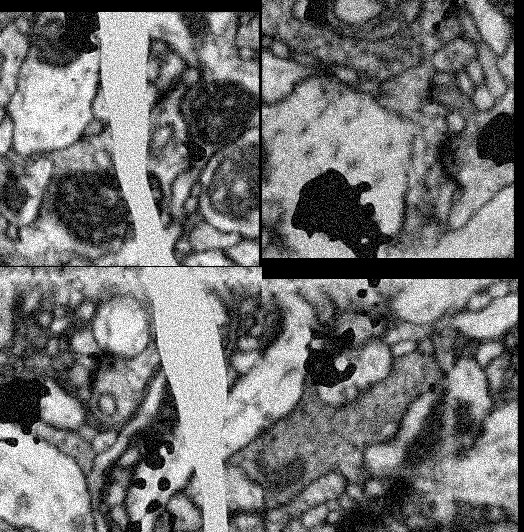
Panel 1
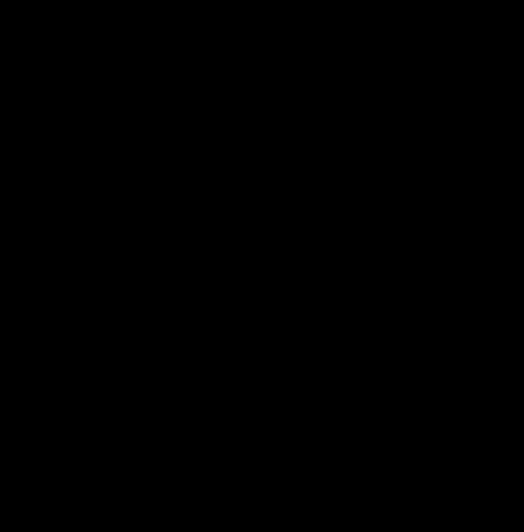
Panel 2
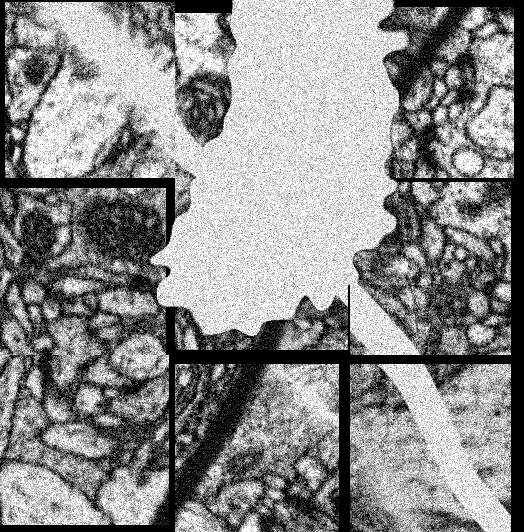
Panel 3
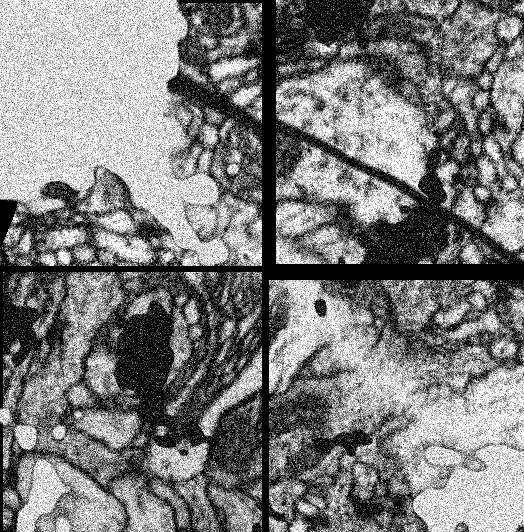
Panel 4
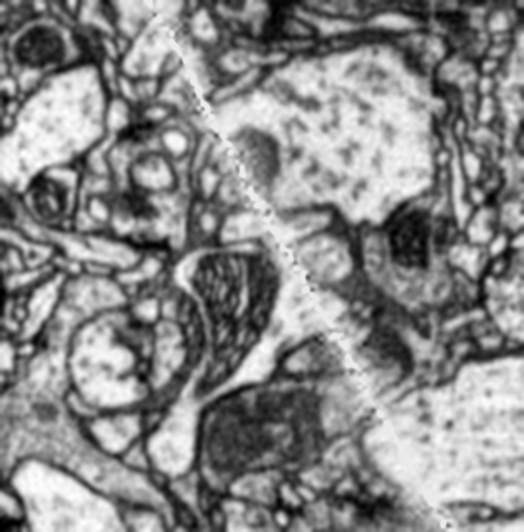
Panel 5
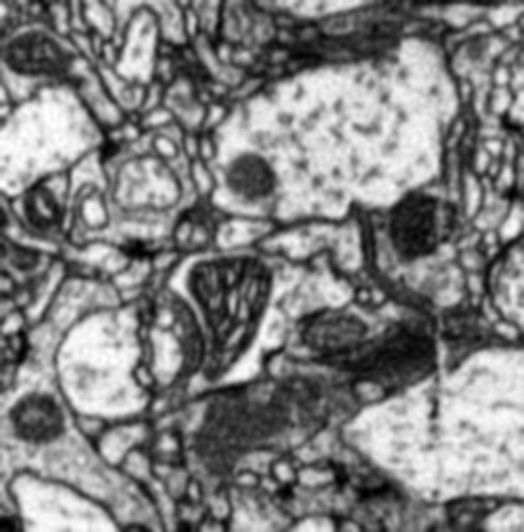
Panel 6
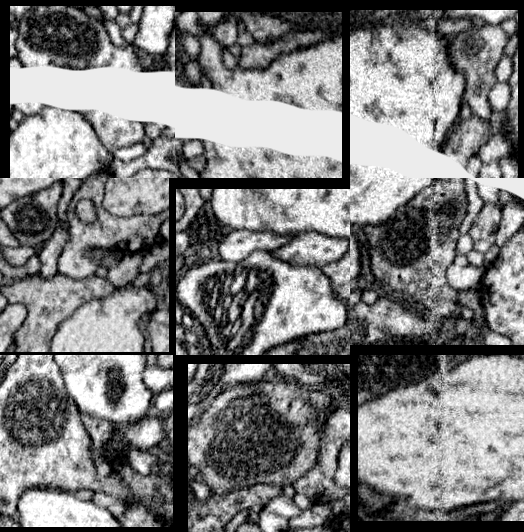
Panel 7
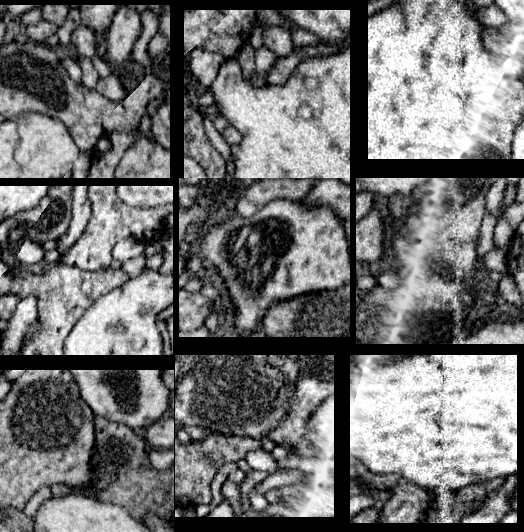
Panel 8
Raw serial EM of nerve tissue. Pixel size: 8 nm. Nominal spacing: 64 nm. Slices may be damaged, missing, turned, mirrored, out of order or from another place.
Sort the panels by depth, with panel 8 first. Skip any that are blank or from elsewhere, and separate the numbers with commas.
8, 7, 6, 5, 4, 3, 1

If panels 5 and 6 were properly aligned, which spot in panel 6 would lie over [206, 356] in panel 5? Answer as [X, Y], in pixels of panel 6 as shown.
[198, 362]

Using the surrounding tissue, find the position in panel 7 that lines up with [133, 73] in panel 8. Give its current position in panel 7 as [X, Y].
[171, 25]

